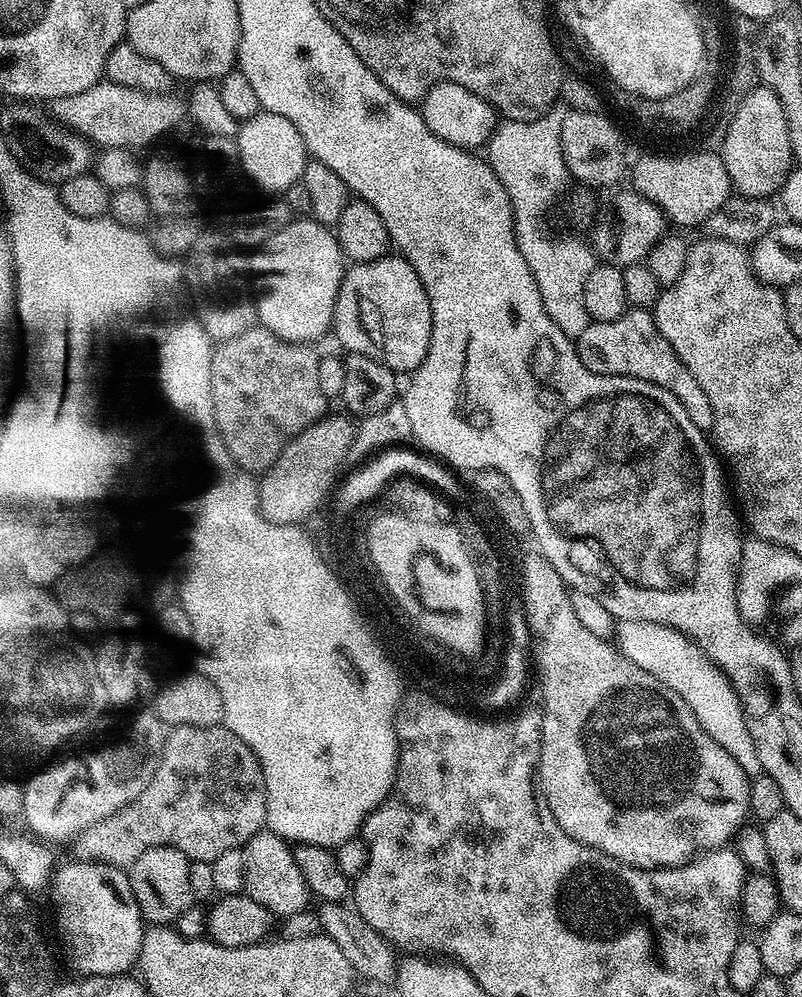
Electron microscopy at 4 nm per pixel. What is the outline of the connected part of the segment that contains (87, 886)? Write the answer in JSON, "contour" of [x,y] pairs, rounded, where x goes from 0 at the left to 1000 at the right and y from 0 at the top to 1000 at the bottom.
{"contour":[[[91,862],[91,867],[76,866],[62,888],[65,911],[70,914],[70,931],[80,942],[85,963],[100,979],[152,979],[171,970],[182,924],[167,901],[167,893],[156,872],[140,867],[120,867],[116,863]]]}

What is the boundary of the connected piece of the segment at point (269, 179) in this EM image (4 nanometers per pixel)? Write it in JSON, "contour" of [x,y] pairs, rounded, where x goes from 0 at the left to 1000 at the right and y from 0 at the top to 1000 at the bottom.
{"contour":[[[324,111],[317,118],[303,121],[292,137],[297,146],[297,158],[305,178],[310,177],[329,195],[353,195],[358,189],[374,184],[379,168],[384,165],[384,147],[379,145],[372,126],[352,114]]]}

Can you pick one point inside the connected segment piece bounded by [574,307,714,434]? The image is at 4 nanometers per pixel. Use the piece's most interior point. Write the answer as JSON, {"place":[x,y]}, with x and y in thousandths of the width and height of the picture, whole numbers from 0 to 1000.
{"place":[788,347]}

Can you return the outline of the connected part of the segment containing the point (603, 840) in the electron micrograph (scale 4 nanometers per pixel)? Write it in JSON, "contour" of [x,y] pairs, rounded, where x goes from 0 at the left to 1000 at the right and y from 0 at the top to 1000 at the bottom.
{"contour":[[[672,556],[656,559],[653,566],[651,565],[651,601],[652,620],[658,625],[658,638],[663,642],[663,654],[668,657],[668,670],[673,673],[673,698],[678,701],[671,793],[686,808],[691,824],[696,824],[696,828],[701,828],[701,832],[706,832],[711,841],[788,871],[843,871],[887,851],[904,850],[935,822],[936,785],[925,768],[920,768],[920,764],[915,764],[915,760],[910,760],[910,756],[905,756],[905,752],[900,752],[900,748],[895,748],[895,744],[890,744],[890,740],[885,740],[885,736],[875,732],[860,708],[855,708],[855,704],[850,704],[850,700],[845,700],[845,696],[840,696],[835,688],[820,684],[815,676],[805,676],[800,668],[791,668],[791,664],[782,662],[767,645],[741,640],[736,632],[726,629],[726,624],[721,624],[721,619],[716,616],[708,587],[698,579],[696,572],[691,572],[691,568],[686,568],[686,564]]]}

